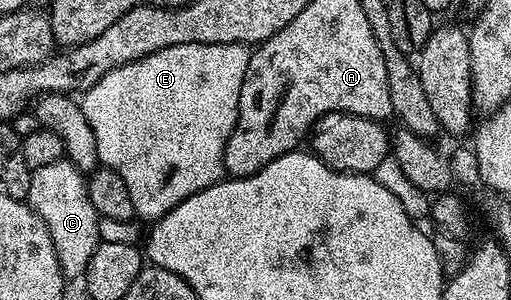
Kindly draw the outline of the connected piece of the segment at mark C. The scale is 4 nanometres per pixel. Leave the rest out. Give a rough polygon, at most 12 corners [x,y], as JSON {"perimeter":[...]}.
{"perimeter":[[64,158],[31,173],[59,271],[86,277],[100,244],[87,180]]}

